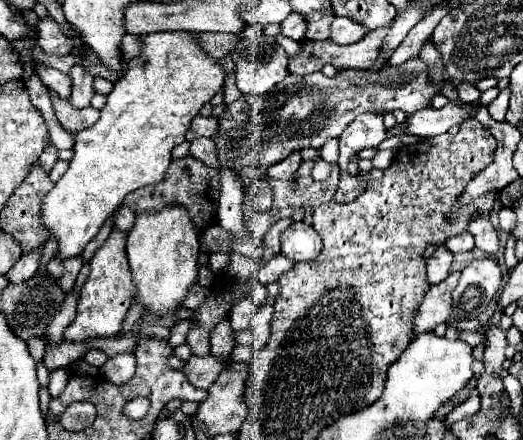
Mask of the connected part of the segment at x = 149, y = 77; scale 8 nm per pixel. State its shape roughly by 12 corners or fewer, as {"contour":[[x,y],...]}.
{"contour":[[191,32],[141,52],[41,202],[79,256],[171,150],[225,68]]}

